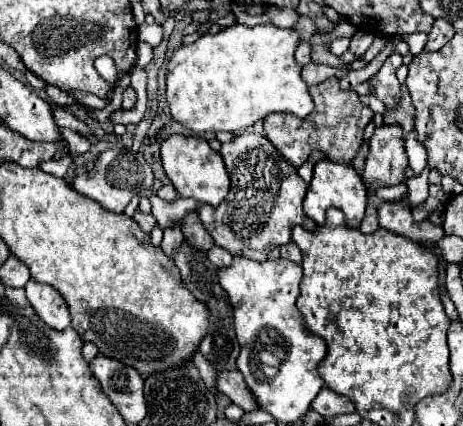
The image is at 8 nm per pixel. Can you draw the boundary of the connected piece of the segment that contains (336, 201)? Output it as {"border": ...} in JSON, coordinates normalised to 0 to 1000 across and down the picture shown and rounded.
{"border":[[[695,373],[678,387],[678,411],[665,439],[665,453],[657,462],[657,500],[678,514],[687,528],[700,523],[700,500],[708,486],[730,486],[743,509],[747,509],[747,533],[773,533],[782,509],[786,509],[786,491],[790,491],[790,448],[782,434],[778,411],[760,397],[760,387],[734,387],[734,383],[717,383],[708,373]]]}

